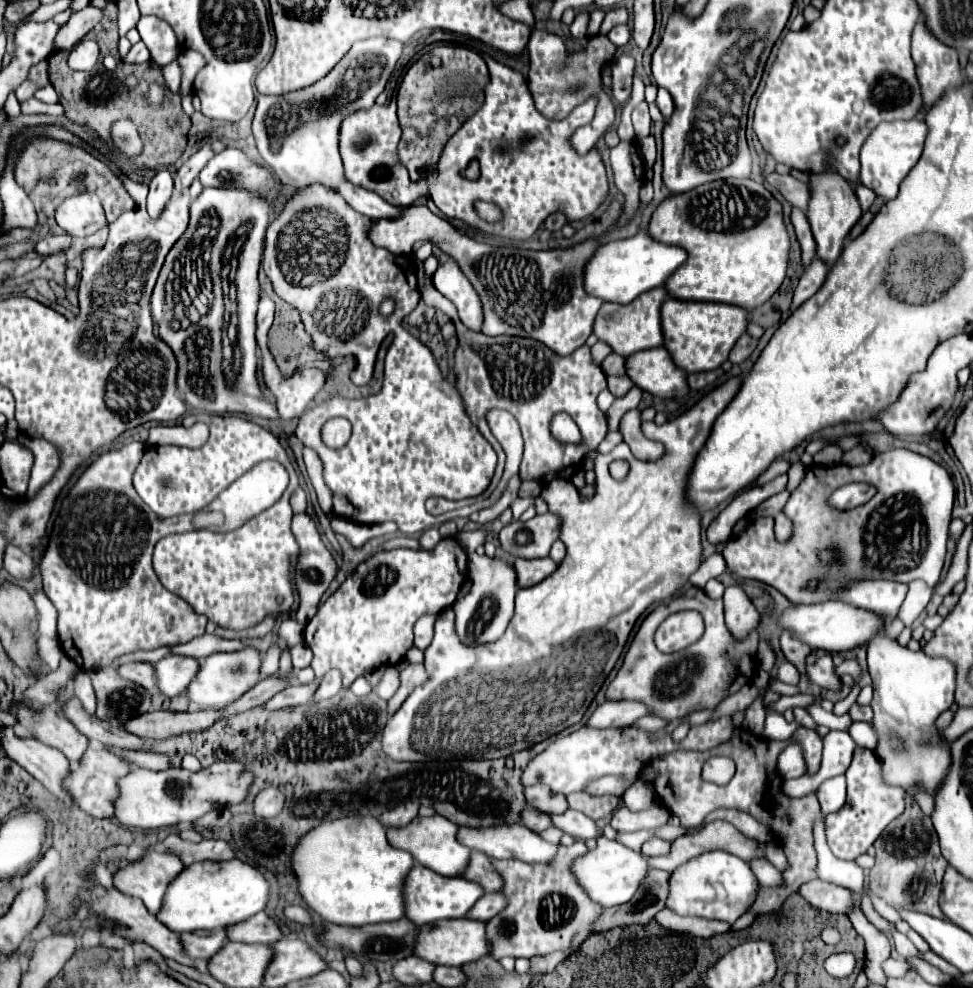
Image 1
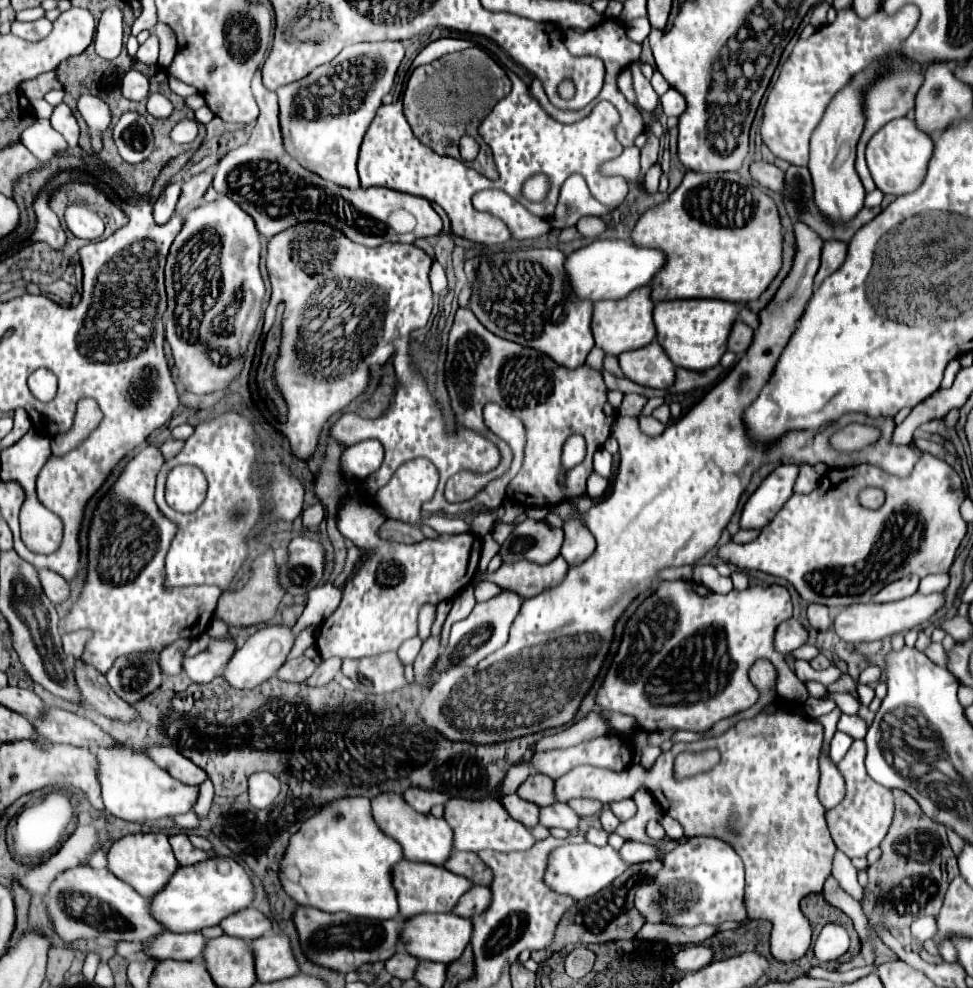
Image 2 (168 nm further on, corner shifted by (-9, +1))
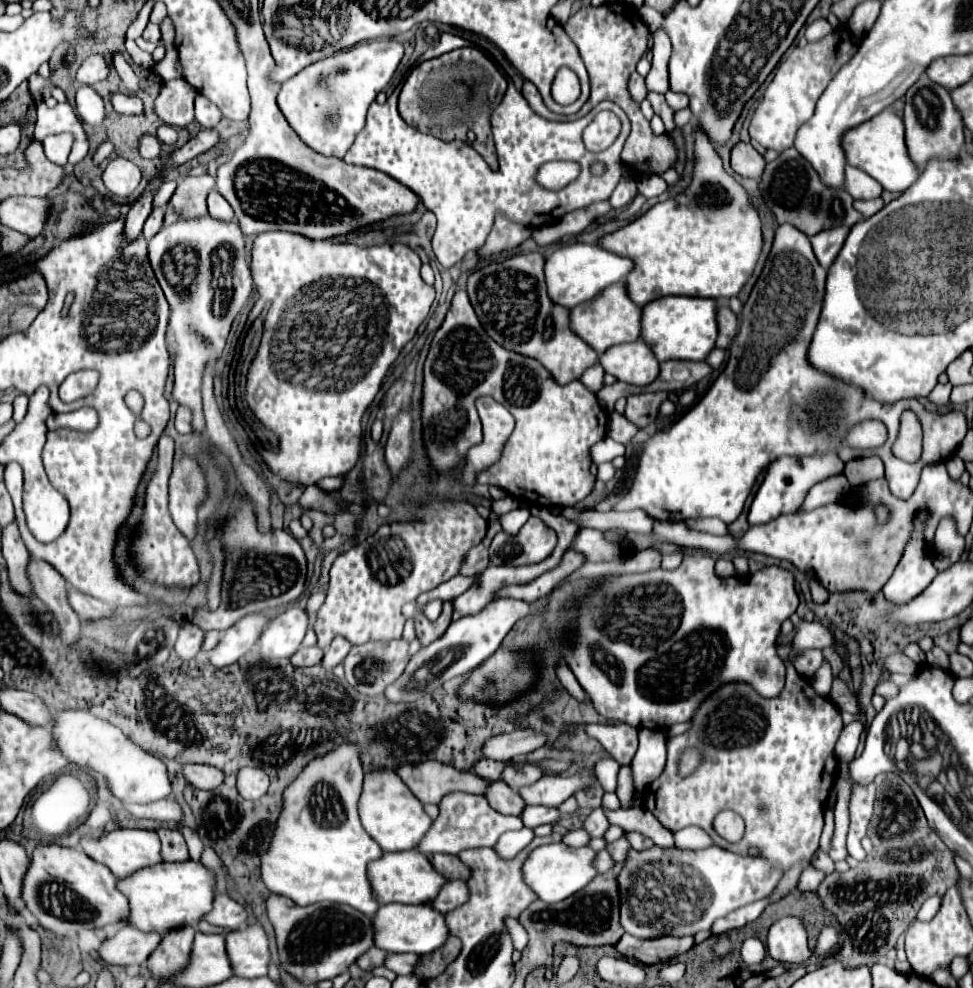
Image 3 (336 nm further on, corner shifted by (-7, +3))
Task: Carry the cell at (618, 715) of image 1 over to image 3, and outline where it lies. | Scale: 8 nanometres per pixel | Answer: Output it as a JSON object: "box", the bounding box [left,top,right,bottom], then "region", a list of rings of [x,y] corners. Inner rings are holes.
{"box":[483,729,545,761],"region":[[[531,729],[527,731],[513,731],[503,735],[493,735],[483,743],[483,755],[497,761],[513,761],[523,753],[531,753],[545,745],[545,735],[535,733]]]}

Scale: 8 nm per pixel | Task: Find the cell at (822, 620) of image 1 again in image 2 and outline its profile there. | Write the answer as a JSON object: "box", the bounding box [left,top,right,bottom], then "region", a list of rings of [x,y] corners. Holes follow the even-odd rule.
{"box":[833,593,943,643],"region":[[[935,593],[935,595],[911,595],[907,599],[901,601],[893,601],[893,603],[855,603],[855,605],[847,605],[843,609],[839,609],[833,617],[833,629],[837,633],[837,637],[841,641],[847,643],[869,643],[869,641],[879,641],[885,637],[891,637],[895,633],[905,633],[925,621],[929,621],[943,605],[943,595]]]}

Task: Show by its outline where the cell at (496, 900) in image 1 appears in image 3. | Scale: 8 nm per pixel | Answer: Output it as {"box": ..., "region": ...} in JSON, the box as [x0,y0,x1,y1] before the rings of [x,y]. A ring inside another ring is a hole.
{"box":[429,881,469,913],"region":[[[447,881],[439,889],[437,899],[433,899],[429,905],[439,913],[447,913],[447,911],[453,911],[455,907],[459,907],[461,903],[465,903],[467,897],[469,897],[469,891],[465,887],[465,881]]]}

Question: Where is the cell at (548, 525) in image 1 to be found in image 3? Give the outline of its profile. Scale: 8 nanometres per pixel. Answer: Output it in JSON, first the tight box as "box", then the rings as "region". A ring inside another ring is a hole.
{"box":[489,517,557,565],"region":[[[529,517],[529,521],[519,529],[517,535],[499,531],[489,547],[489,559],[493,565],[535,565],[547,559],[557,545],[557,535],[539,517]]]}

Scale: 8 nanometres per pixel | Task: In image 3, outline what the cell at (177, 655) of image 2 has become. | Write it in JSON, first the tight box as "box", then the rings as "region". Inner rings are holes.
{"box":[175,623,205,659],"region":[[[183,623],[181,631],[179,631],[179,639],[175,643],[177,655],[181,659],[193,659],[203,647],[203,637],[205,637],[203,629],[199,629],[193,623]]]}

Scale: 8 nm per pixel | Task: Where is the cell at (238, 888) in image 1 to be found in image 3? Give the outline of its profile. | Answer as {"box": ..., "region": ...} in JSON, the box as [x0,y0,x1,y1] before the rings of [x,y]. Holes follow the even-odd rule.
{"box":[117,861,213,933],"region":[[[183,861],[183,863],[157,863],[153,867],[143,867],[125,879],[117,881],[117,889],[129,899],[129,917],[127,923],[141,931],[167,933],[183,925],[197,925],[201,915],[209,911],[213,903],[213,873],[207,871],[201,863]]]}

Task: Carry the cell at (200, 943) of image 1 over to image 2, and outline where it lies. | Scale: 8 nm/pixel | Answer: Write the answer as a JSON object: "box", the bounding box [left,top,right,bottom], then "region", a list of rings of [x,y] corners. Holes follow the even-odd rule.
{"box":[147,933,207,961],"region":[[[163,933],[151,943],[147,955],[157,959],[177,959],[177,961],[195,961],[203,955],[207,939],[201,933]]]}

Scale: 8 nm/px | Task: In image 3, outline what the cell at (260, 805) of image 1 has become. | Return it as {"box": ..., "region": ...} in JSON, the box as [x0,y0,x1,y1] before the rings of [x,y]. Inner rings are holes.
{"box":[237,767,269,799],"region":[[[241,767],[237,773],[237,791],[245,797],[245,799],[259,799],[267,793],[269,787],[269,777],[265,775],[265,771],[257,769],[257,767]]]}

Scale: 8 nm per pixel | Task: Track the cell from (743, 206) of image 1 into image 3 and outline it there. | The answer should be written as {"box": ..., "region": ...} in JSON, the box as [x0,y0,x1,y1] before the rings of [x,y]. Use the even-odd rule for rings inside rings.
{"box":[597,127,763,307],"region":[[[697,127],[695,129],[695,175],[691,185],[677,197],[667,199],[663,203],[653,205],[645,215],[637,217],[633,223],[601,237],[597,245],[607,251],[615,251],[621,257],[627,257],[635,263],[629,271],[625,287],[629,289],[629,299],[639,307],[647,305],[665,295],[687,295],[687,297],[735,297],[741,287],[751,277],[755,263],[761,253],[763,233],[761,233],[761,219],[755,207],[749,203],[747,191],[723,171],[721,159],[711,147],[711,139],[707,133]]]}

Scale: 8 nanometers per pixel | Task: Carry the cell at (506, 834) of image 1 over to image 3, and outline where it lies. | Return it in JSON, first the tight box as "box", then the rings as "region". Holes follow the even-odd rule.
{"box":[415,791,523,855],"region":[[[453,791],[441,799],[439,817],[431,823],[429,831],[425,833],[425,837],[415,849],[425,855],[429,853],[459,855],[459,851],[473,849],[473,847],[493,847],[503,833],[515,831],[515,829],[523,829],[521,817],[509,817],[509,815],[501,815],[493,811],[483,795]]]}

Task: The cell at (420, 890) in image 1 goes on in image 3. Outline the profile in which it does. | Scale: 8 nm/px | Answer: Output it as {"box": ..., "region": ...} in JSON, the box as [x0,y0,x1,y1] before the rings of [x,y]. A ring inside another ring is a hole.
{"box":[367,849,445,905],"region":[[[415,849],[397,851],[397,853],[383,851],[381,859],[369,863],[367,873],[369,873],[369,885],[371,885],[373,895],[379,905],[385,905],[385,903],[409,903],[409,905],[429,903],[437,897],[441,883],[445,883],[445,877],[441,877],[441,875],[437,875],[437,871],[433,871],[433,865],[429,863],[427,855],[421,855]]]}

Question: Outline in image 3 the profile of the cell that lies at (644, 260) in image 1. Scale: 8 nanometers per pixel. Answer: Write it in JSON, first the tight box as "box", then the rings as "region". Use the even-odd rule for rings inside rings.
{"box":[545,243,633,309],"region":[[[575,243],[561,247],[553,251],[545,261],[545,283],[549,299],[557,305],[563,305],[567,309],[573,309],[577,303],[593,299],[599,291],[603,291],[609,283],[623,281],[627,273],[633,269],[633,261],[619,257],[611,251],[605,251],[597,245],[587,243]]]}

